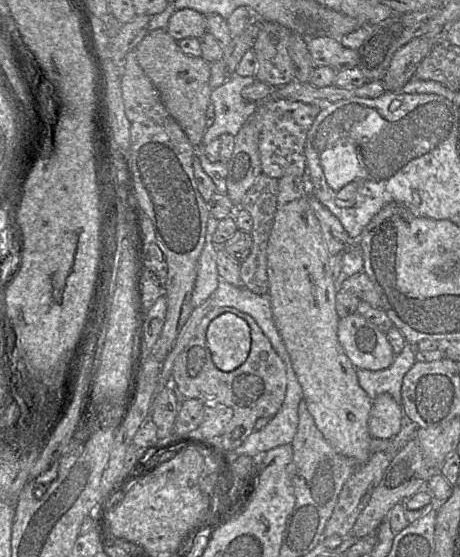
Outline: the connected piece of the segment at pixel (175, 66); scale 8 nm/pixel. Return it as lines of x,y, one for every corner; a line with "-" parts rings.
166,29
149,31
134,50
140,67
159,91
169,114
181,126
189,142
194,147
201,146
207,129
205,114
211,102
210,64
201,57
183,53
178,41

